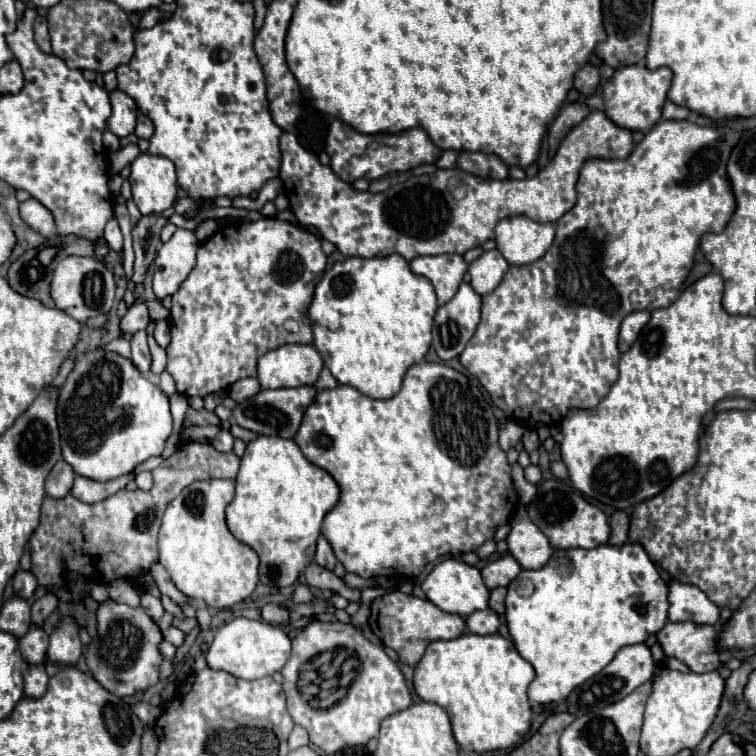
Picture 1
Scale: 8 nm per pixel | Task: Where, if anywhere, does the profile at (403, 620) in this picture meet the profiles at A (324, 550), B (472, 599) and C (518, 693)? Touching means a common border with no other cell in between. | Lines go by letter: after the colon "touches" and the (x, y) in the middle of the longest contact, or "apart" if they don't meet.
A: apart
B: touches (444, 610)
C: touches (437, 640)

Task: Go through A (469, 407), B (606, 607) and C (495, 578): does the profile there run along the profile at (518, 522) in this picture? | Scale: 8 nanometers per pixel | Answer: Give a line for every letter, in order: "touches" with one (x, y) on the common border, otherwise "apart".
A: touches (513, 513)
B: touches (541, 566)
C: touches (516, 560)

